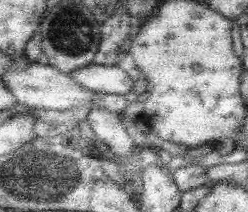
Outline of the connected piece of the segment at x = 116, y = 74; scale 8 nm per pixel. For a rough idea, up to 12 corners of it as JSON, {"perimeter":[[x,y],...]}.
{"perimeter":[[89,64],[69,71],[79,87],[125,95],[132,81],[115,65]]}

